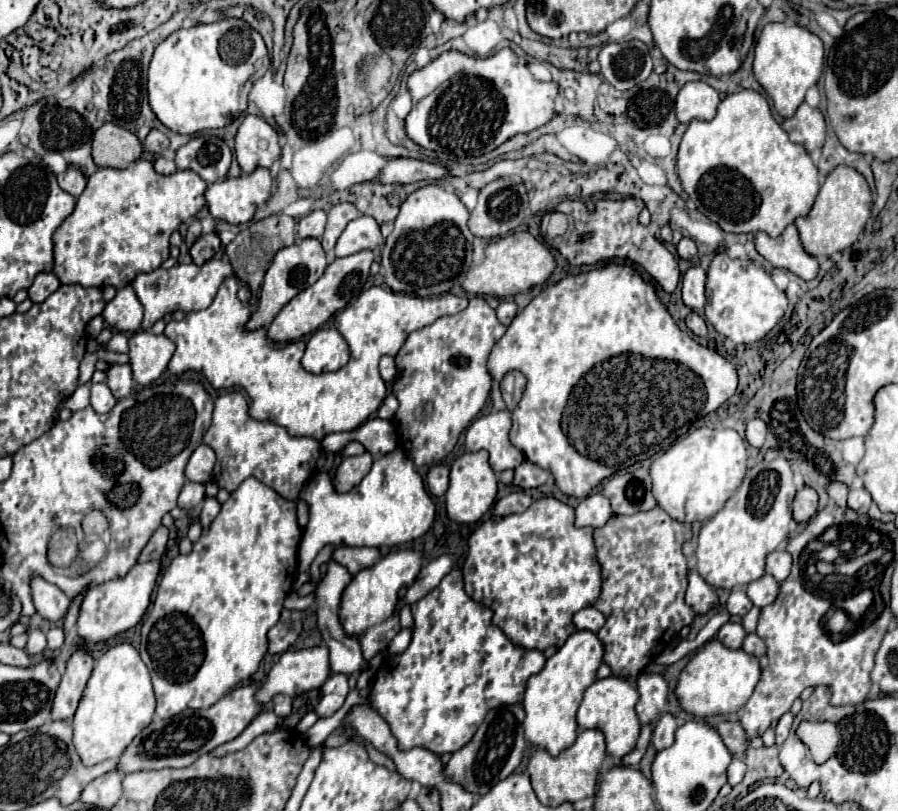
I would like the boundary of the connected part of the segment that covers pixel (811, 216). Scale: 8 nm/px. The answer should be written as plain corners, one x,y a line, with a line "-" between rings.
850,166
834,168
828,174
826,182
822,184
812,210
806,216
796,218
794,222
800,232
804,250
812,256
818,256
818,254
832,256
834,252
842,252
844,248
854,244
862,234
866,220
870,216
870,206
872,206
872,194
864,176

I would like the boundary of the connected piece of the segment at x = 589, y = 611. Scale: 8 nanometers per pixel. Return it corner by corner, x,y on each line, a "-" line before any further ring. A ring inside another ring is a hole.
586,606
574,614
574,624
578,630
598,632
600,626
604,624
604,614
600,610
596,610
594,606

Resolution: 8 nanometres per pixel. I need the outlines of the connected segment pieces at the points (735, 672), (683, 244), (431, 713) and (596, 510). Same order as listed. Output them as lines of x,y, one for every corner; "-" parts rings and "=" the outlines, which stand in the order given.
710,640
700,648
690,662
680,672
676,684
676,698
680,706
700,718
714,714
730,714
736,712
746,700
752,696
756,684
760,680
758,660
744,650
730,650
720,640
=
682,238
678,244
678,256
684,260
690,260
696,256
696,242
692,238
=
454,566
432,592
412,604
412,616
412,640
402,654
392,656
388,664
378,668
374,674
376,678
370,686
368,706
380,712
382,718
390,724
392,734
398,738
400,750
424,746
436,754
456,752
466,742
470,742
484,716
492,708
522,702
526,680
542,670
546,658
540,650
524,650
514,646
506,634
492,624
494,612
464,592
462,572
458,566
=
592,492
586,496
578,506
576,506
576,526
590,526
590,528
600,528
608,518
612,516
610,502
604,494

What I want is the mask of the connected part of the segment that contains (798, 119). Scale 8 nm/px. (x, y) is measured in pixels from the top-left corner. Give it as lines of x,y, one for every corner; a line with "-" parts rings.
802,102
792,118
786,118
782,122
782,128
790,136
792,142
804,144
804,148
814,154
824,146
826,138
826,120
818,108
808,106

